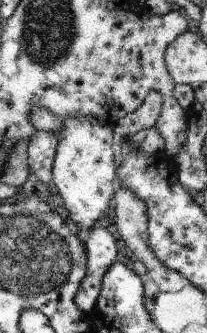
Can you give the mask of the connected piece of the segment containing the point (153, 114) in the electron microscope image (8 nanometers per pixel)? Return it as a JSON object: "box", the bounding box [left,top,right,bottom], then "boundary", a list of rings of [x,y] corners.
{"box":[114,91,163,144],"boundary":[[[156,91],[148,94],[142,106],[130,115],[120,119],[114,126],[114,140],[122,144],[126,138],[134,136],[137,132],[152,128],[157,123],[163,105],[163,96]]]}

